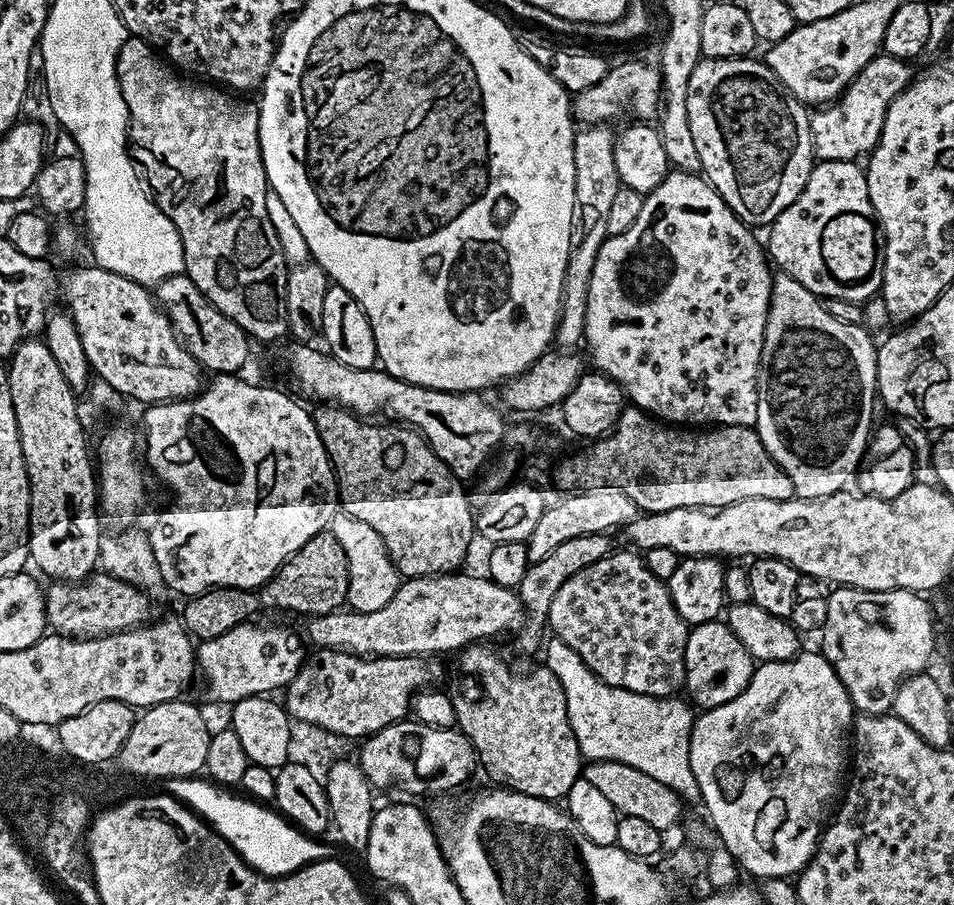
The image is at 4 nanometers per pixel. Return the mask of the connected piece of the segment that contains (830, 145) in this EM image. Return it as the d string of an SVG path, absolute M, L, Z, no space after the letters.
M881 54L868 63L848 84L839 100L811 113L812 151L820 160L859 161L880 141L888 107L914 79L913 65L897 56Z

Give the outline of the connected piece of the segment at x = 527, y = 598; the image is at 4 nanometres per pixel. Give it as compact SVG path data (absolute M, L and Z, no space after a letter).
M591 532L590 534L582 534L578 538L569 538L568 541L562 542L562 546L554 546L554 550L550 550L550 554L546 554L546 558L529 563L518 589L520 599L526 605L526 619L519 629L519 632L521 631L520 637L516 640L517 646L522 651L537 651L536 653L541 651L540 635L546 632L550 602L554 602L554 594L558 594L558 590L562 588L562 582L574 578L574 574L578 574L578 570L598 562L613 551L614 545L607 540L608 538L602 532Z

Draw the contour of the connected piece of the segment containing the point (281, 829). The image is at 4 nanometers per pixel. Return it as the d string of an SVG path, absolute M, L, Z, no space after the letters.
M184 778L179 784L179 799L197 816L207 821L217 834L228 841L244 863L250 868L255 868L257 872L275 878L296 872L314 860L329 859L330 852L326 845L319 844L316 841L319 839L305 834L295 824L285 819L279 811L263 803L253 802L243 795L231 796L228 793L231 791L204 778Z

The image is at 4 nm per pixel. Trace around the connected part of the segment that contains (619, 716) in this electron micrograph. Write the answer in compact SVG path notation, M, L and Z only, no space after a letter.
M549 639L543 649L543 663L562 682L570 726L576 735L581 757L588 760L626 762L658 782L666 782L685 802L700 800L700 787L690 766L690 738L694 712L680 698L647 696L602 682L586 667L566 642Z

